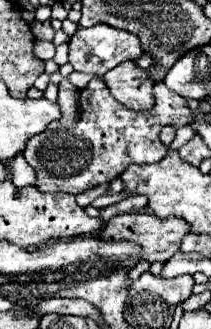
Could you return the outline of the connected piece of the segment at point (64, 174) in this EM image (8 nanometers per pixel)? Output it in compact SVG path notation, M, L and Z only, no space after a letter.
M92 78L80 92L78 122L68 130L44 130L26 142L22 154L36 172L34 184L40 192L80 194L88 188L114 180L130 164L152 164L162 160L166 156L166 146L159 138L160 128L180 128L190 124L190 120L192 112L188 110L186 100L176 92L170 92L162 82L156 84L154 108L134 112L112 98L104 78Z

